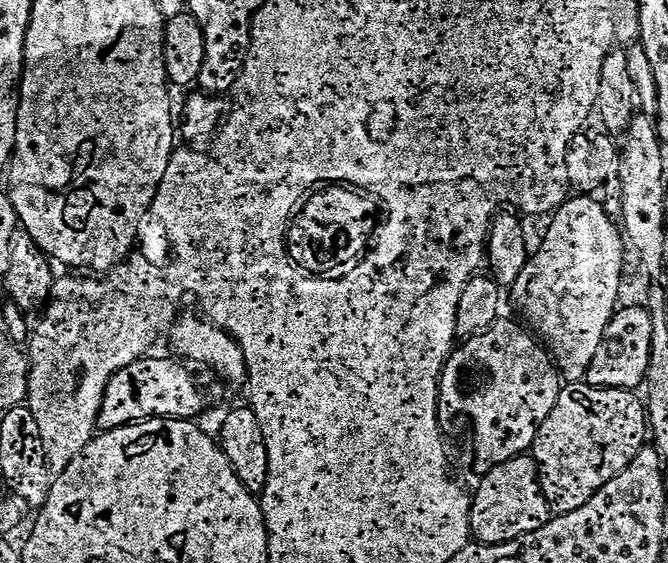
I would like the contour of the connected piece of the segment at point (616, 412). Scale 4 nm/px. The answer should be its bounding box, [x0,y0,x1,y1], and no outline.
[534,382,650,513]

